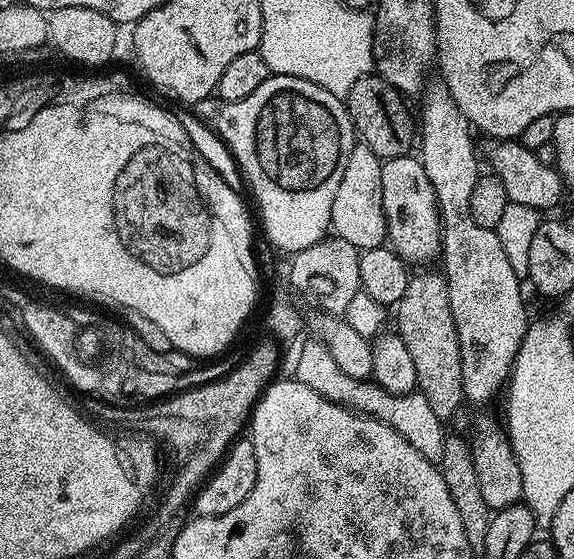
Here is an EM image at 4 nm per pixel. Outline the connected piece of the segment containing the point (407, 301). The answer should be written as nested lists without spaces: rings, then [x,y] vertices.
[[[413,273],[408,279],[406,293],[402,300],[398,300],[394,307],[396,313],[395,333],[399,334],[402,344],[410,352],[414,359],[414,369],[418,371],[416,385],[419,393],[424,393],[423,405],[434,416],[441,420],[449,420],[460,410],[460,405],[465,405],[464,389],[462,388],[462,356],[458,348],[458,332],[454,324],[454,312],[450,312],[450,296],[448,295],[448,282],[444,279],[443,273],[416,274]]]

